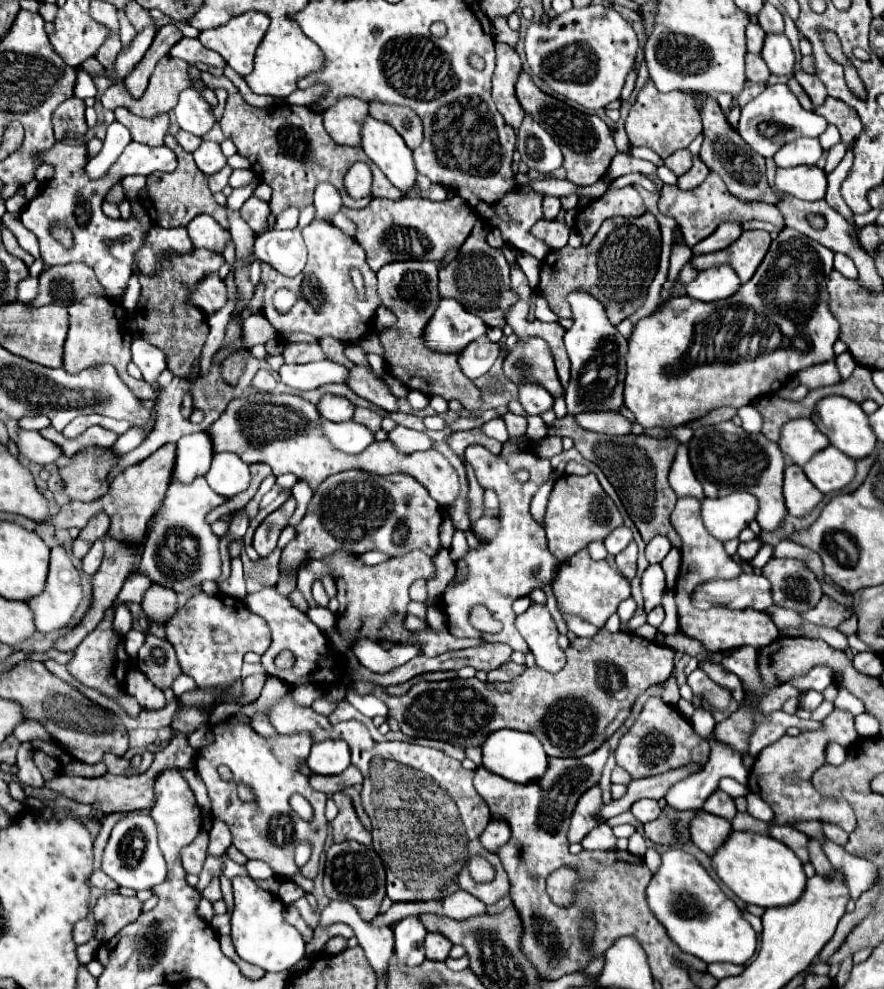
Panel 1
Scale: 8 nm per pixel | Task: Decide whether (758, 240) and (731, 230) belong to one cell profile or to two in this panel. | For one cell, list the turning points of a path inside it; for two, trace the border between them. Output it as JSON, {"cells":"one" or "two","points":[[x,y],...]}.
{"cells":"two","points":[[692,256],[722,251],[739,239],[744,231]]}

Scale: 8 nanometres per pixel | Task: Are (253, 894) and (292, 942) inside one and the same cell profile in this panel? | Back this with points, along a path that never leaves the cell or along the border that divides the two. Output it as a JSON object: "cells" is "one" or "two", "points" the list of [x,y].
{"cells":"one","points":[[266,921]]}

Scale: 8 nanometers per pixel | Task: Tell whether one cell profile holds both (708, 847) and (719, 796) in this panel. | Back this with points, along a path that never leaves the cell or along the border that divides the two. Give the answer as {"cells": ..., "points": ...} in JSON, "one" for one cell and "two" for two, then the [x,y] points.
{"cells":"two","points":[[702,810],[705,811],[705,813],[711,813],[711,815],[723,817],[723,819],[727,819],[727,821],[731,822]]}

